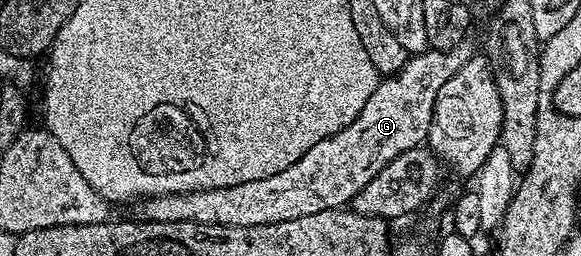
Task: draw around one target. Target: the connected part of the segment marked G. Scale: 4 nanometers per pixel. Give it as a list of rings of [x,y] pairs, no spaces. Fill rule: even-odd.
[[[460,43],[452,49],[430,47],[424,53],[412,54],[399,72],[378,82],[351,124],[315,143],[303,159],[291,163],[284,171],[275,171],[275,175],[267,175],[267,179],[251,179],[251,183],[239,183],[235,187],[142,197],[140,220],[255,227],[348,206],[383,167],[389,166],[403,151],[418,148],[428,138],[440,88],[471,56],[466,45]]]

